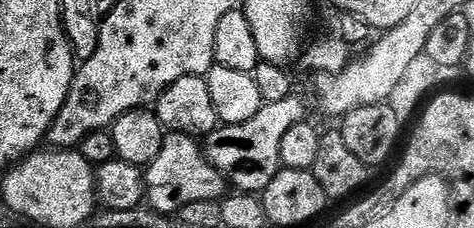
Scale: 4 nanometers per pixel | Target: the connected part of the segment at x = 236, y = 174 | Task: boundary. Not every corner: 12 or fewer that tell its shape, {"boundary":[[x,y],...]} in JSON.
{"boundary":[[298,95],[202,142],[236,190],[262,194],[279,174],[281,138],[308,120]]}

